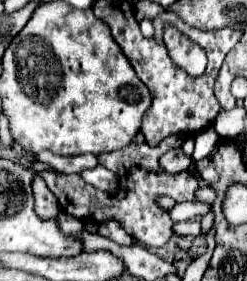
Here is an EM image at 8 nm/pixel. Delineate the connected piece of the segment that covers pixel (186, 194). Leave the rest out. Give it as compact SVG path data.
M129 144L121 150L121 164L117 166L119 174L119 194L111 196L107 192L101 192L94 186L87 184L78 174L51 174L51 172L39 172L39 176L45 180L49 190L59 200L63 212L83 220L83 222L103 222L107 218L115 218L121 222L125 232L133 236L143 246L163 246L173 236L173 220L165 210L161 210L155 202L157 196L171 196L177 202L187 202L195 198L195 190L199 188L199 182L193 172L181 172L181 174L169 174L159 166L159 158L163 156L163 146L149 146L149 144Z

